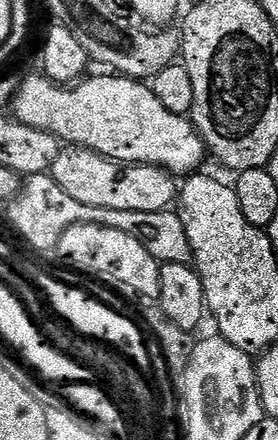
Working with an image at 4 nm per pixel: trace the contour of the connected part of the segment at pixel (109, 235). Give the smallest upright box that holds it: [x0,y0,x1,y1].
[55,224,160,299]

